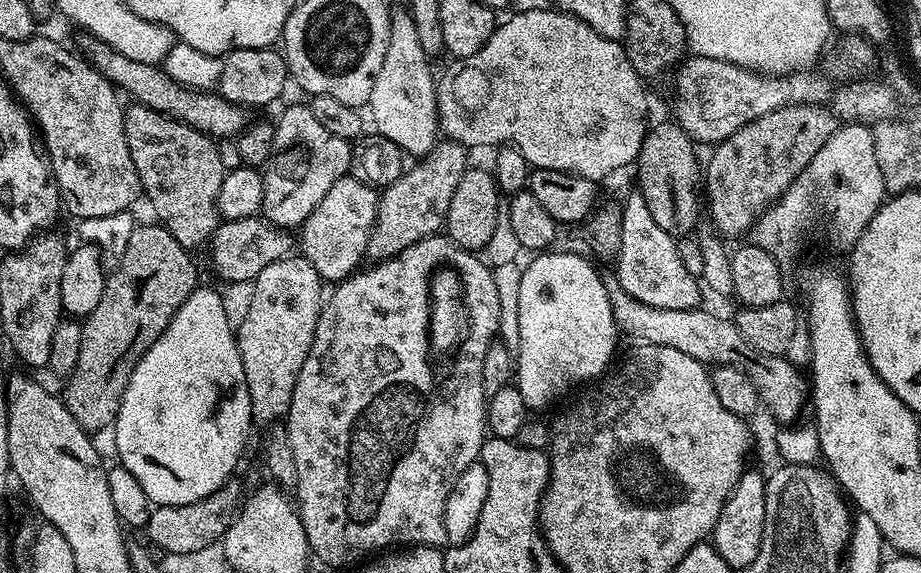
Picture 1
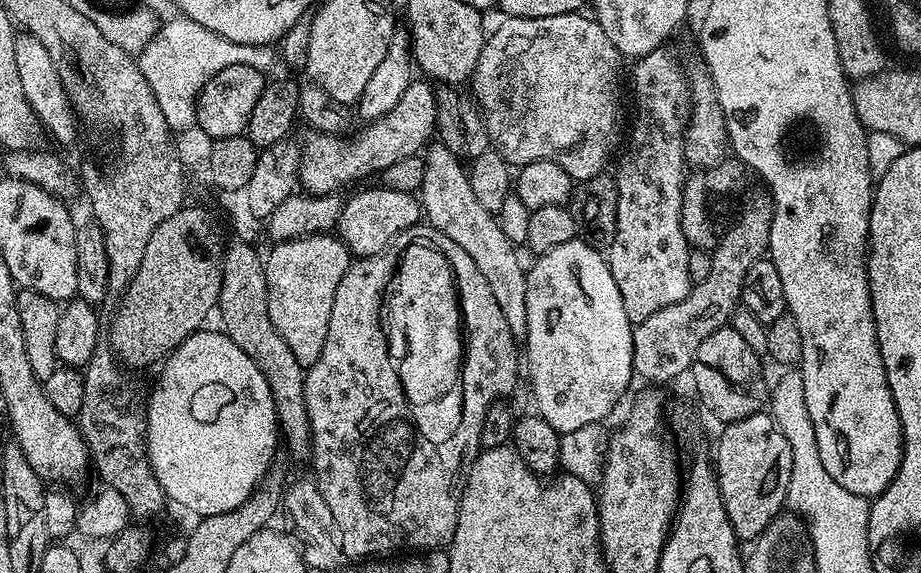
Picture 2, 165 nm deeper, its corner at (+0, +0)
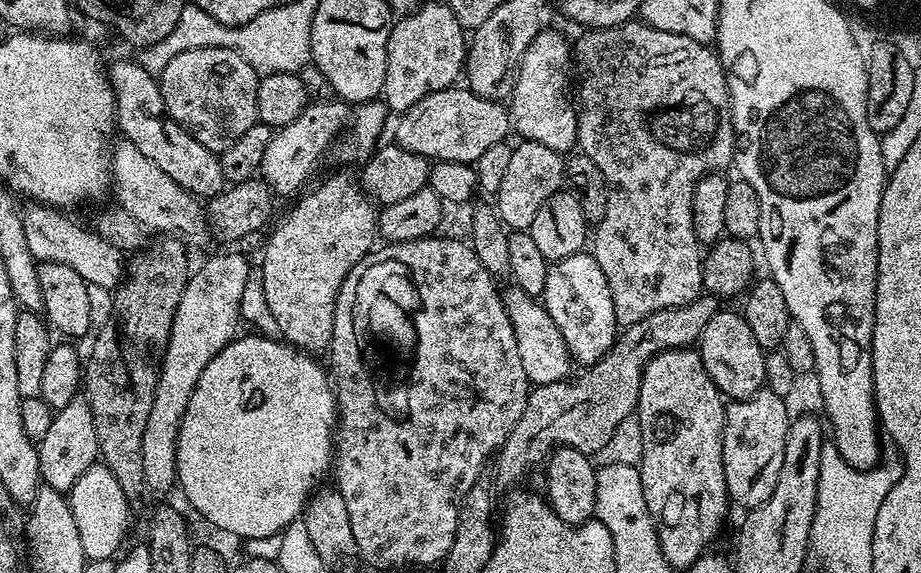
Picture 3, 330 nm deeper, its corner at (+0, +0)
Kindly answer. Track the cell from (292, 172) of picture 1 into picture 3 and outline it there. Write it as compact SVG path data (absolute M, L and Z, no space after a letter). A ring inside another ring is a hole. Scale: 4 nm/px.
M453 86L446 90L438 90L434 94L426 94L410 110L399 113L400 125L396 128L395 143L412 151L414 154L425 156L429 161L449 160L450 162L462 162L463 164L475 165L482 153L490 150L490 146L503 144L510 136L510 112L499 100L487 100L478 98L467 86Z

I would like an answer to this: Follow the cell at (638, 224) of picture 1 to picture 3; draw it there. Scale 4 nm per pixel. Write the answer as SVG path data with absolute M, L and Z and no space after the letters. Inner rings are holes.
M643 22L619 24L613 28L589 28L581 31L581 36L574 40L574 68L580 72L580 100L578 96L578 130L576 142L579 151L602 170L606 178L608 201L606 214L594 226L590 236L590 253L598 262L606 282L610 286L610 298L614 302L614 318L621 329L630 327L634 322L642 322L650 314L667 308L686 306L694 302L704 292L702 278L702 245L696 241L694 222L692 221L692 199L694 186L703 176L713 170L724 170L733 163L736 154L736 135L732 129L732 107L728 101L728 74L720 64L720 57L707 43L686 38L682 34L670 34L666 30L651 28Z

